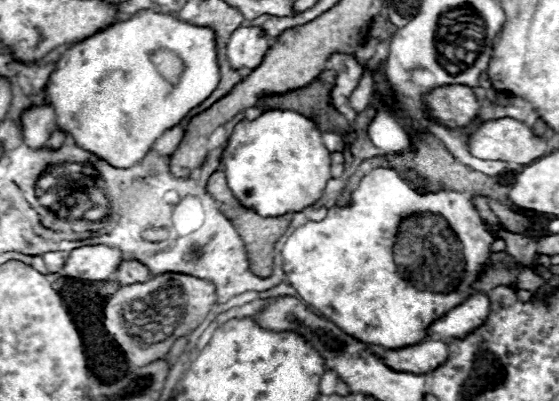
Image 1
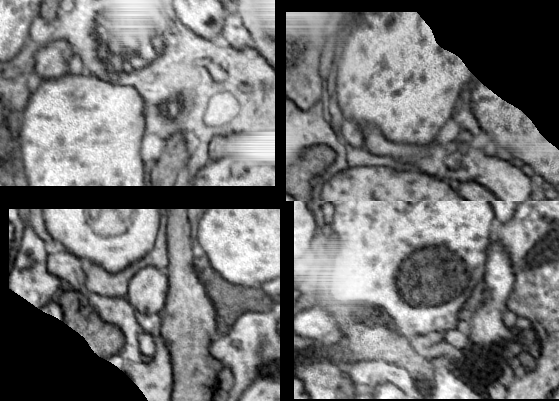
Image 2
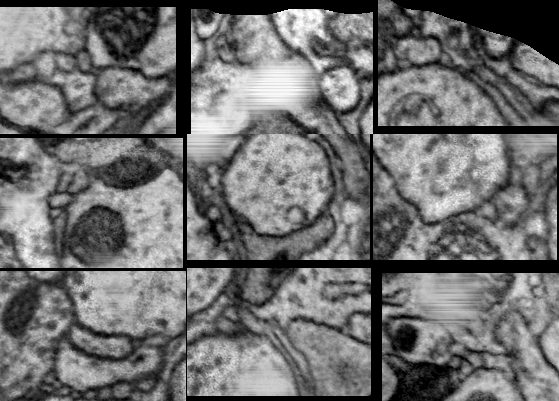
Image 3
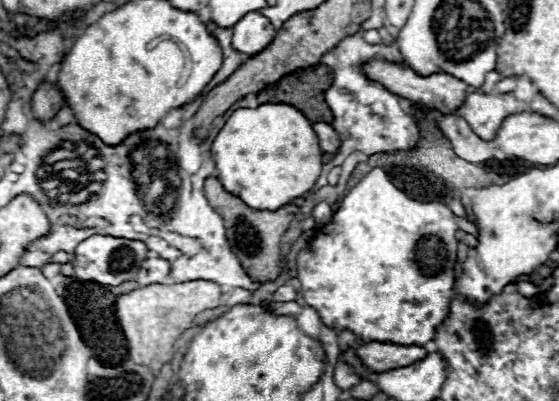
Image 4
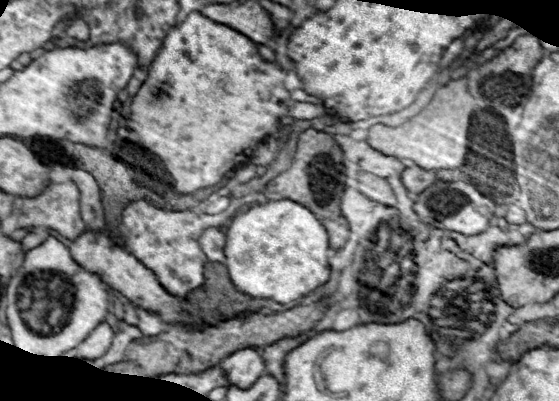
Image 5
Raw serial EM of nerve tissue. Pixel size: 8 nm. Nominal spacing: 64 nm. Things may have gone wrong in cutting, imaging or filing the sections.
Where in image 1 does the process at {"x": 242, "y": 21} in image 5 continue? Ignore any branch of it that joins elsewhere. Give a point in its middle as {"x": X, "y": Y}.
{"x": 422, "y": 359}

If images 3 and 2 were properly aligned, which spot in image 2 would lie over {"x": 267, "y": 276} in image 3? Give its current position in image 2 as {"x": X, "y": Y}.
{"x": 305, "y": 161}

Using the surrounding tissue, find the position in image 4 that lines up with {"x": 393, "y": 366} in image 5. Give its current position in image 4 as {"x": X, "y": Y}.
{"x": 114, "y": 87}

